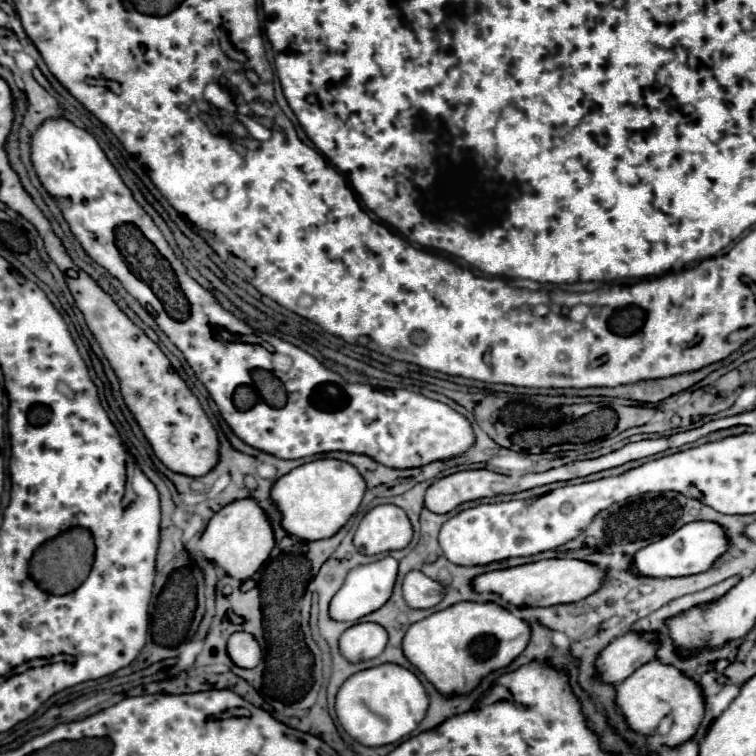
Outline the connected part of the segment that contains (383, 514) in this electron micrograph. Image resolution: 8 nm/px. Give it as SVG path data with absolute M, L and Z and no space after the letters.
M394 504L372 508L354 534L354 546L360 554L374 556L390 550L402 550L412 540L412 526L404 510Z

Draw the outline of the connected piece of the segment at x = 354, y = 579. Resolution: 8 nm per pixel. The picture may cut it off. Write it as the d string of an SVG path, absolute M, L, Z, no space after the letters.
M386 556L382 560L376 560L372 564L366 566L358 566L354 570L348 572L344 586L338 590L338 594L332 598L330 602L330 616L334 620L348 620L348 622L356 622L360 618L364 618L370 612L376 612L378 608L382 608L388 598L392 596L394 590L394 582L396 582L396 574L398 574L398 560L394 560L392 556Z

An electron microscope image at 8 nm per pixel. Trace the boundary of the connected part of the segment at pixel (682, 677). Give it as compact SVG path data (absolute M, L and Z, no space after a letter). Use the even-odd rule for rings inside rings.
M658 658L650 660L648 664L640 666L632 676L628 676L622 684L616 686L616 702L626 716L630 728L634 728L640 734L654 736L658 742L676 746L692 738L698 730L698 726L704 720L706 704L704 704L704 694L700 684L686 676L682 670L674 668L672 664L666 664ZM672 712L674 714L674 724L666 736L658 736L658 722L662 720L664 714Z

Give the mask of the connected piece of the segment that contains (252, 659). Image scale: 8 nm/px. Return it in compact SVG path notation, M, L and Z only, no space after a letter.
M234 632L228 640L228 656L240 668L254 668L262 660L262 648L252 634Z

